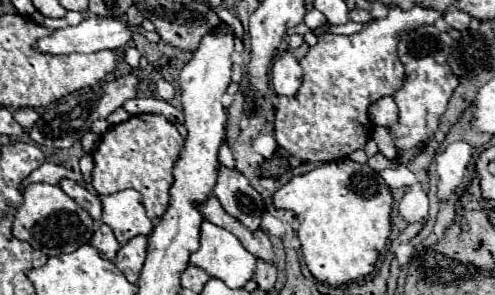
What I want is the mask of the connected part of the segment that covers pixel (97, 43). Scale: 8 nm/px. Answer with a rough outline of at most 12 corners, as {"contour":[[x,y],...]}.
{"contour":[[89,17],[37,39],[47,55],[121,49],[135,25]]}

